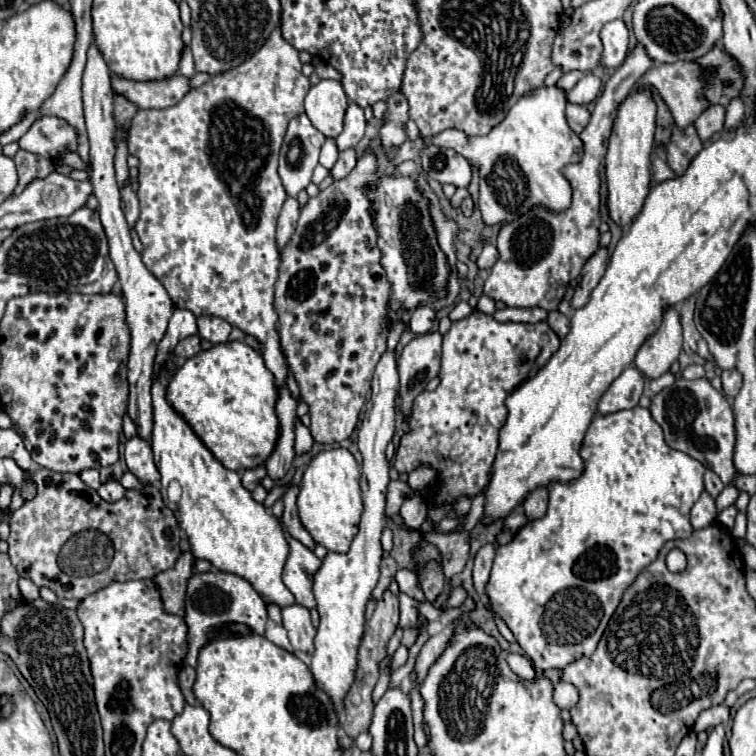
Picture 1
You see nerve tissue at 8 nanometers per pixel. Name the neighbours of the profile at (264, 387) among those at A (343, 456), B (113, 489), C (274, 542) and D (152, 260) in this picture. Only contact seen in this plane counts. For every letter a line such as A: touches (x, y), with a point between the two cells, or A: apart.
A: apart
B: apart
C: touches (196, 434)
D: touches (274, 403)

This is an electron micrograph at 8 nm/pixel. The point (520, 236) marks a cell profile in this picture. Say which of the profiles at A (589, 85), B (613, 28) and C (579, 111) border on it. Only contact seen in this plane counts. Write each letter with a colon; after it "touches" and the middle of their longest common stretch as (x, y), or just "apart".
A: touches (601, 91)
B: touches (622, 63)
C: touches (587, 124)

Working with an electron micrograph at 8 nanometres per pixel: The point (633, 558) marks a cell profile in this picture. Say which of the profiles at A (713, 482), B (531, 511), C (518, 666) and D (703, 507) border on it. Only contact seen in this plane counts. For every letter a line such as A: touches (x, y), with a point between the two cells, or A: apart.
A: touches (703, 478)
B: touches (546, 509)
C: touches (531, 663)
D: touches (691, 508)

